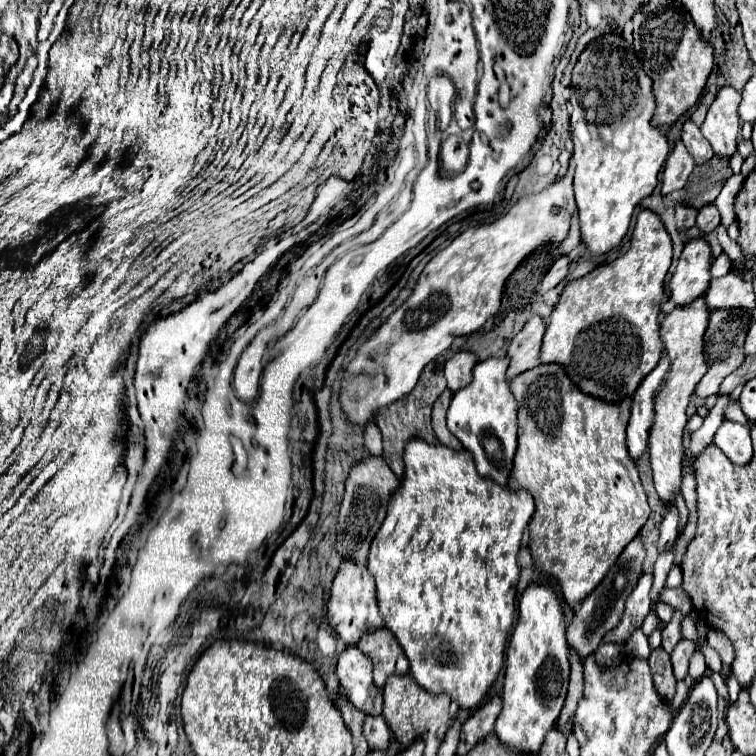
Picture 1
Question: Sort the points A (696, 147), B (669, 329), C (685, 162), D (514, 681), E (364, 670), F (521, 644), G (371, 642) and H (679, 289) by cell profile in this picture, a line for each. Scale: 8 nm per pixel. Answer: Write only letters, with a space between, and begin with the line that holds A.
A
B
C
D F
E
G
H

